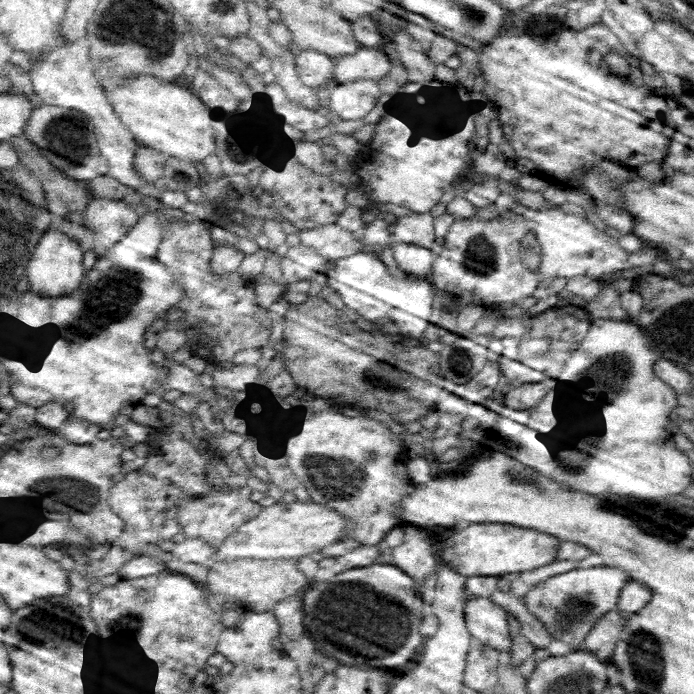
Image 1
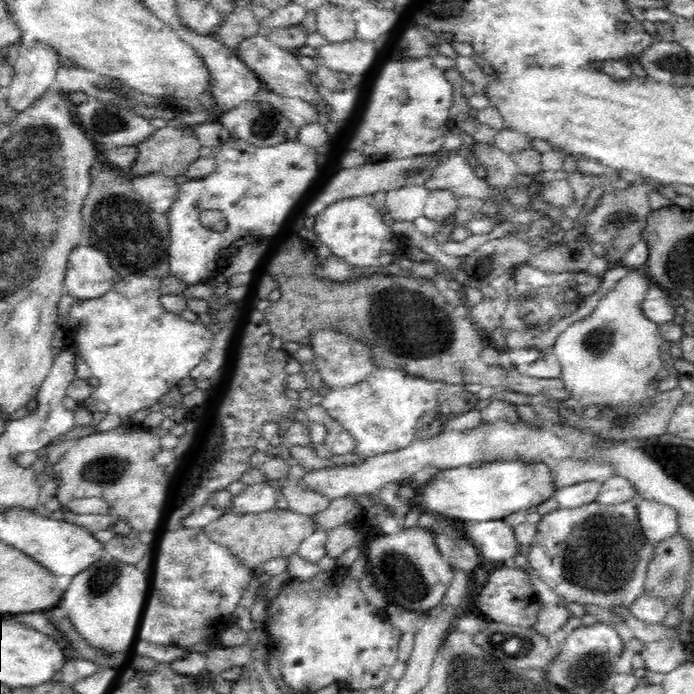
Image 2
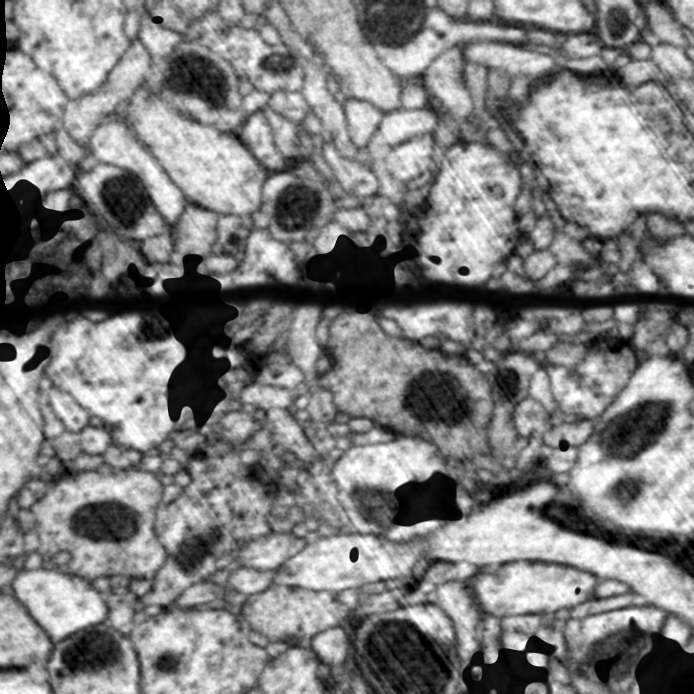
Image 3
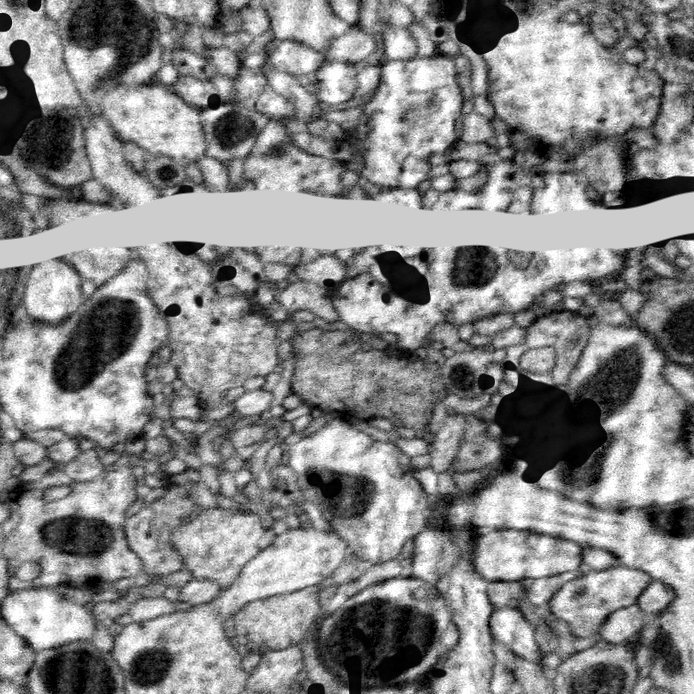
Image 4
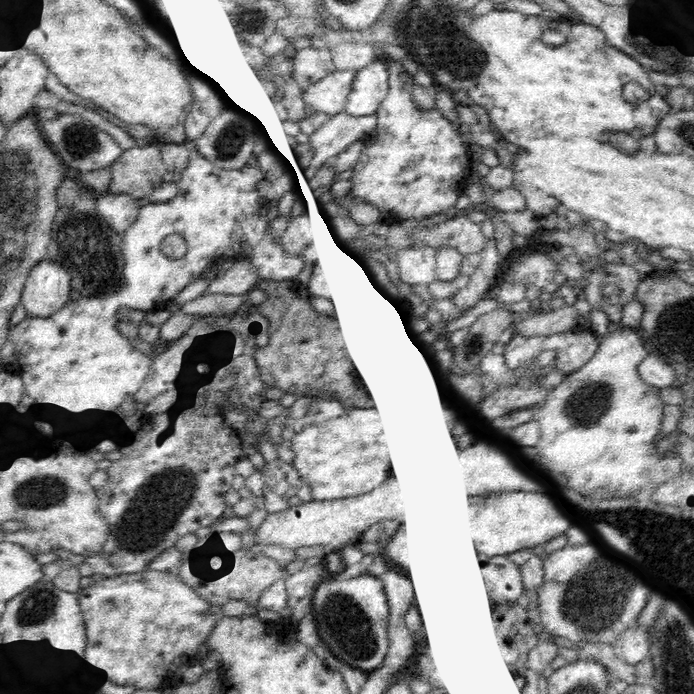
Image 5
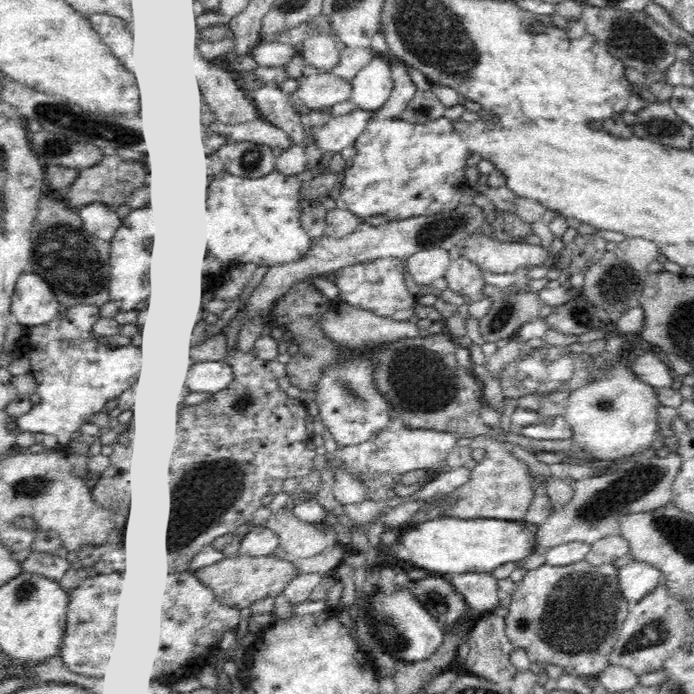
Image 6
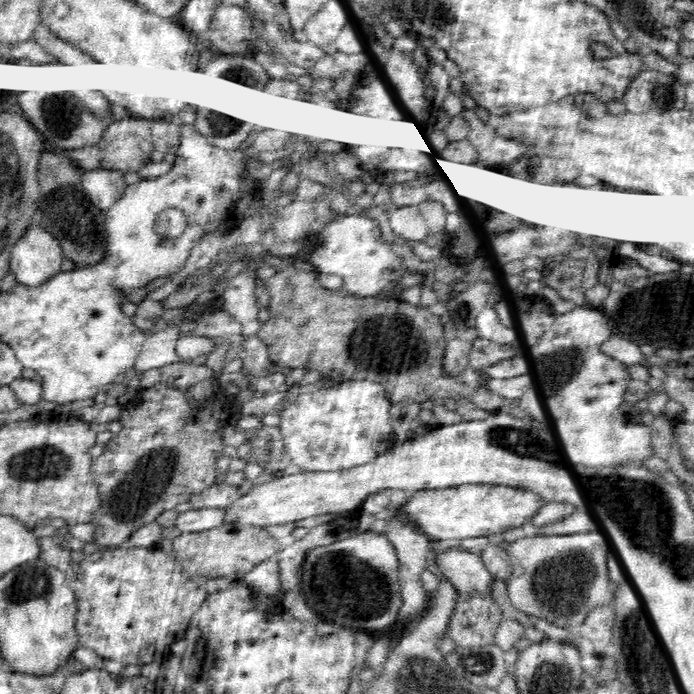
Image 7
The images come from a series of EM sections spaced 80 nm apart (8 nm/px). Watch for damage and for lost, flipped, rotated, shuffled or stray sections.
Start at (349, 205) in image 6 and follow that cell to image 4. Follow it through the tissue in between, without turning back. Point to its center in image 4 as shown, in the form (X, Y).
(417, 103)

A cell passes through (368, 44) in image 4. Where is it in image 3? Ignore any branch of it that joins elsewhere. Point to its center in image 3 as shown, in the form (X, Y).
(396, 128)

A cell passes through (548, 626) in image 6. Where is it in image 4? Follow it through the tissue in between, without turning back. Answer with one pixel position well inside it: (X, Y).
(584, 602)

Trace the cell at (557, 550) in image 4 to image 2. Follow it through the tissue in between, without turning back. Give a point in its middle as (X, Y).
(476, 493)

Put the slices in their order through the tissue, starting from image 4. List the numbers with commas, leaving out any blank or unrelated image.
4, 1, 3, 7, 5, 2, 6

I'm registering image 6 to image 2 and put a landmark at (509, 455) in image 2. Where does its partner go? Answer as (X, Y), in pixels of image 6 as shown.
(502, 512)

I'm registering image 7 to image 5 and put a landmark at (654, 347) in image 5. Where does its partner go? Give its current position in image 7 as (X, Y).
(613, 328)

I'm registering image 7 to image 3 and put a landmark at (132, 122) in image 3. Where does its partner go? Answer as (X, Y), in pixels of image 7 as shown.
(68, 16)

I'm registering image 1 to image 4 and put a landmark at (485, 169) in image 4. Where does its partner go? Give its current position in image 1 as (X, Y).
(497, 196)

